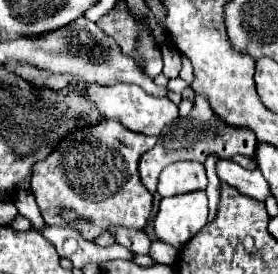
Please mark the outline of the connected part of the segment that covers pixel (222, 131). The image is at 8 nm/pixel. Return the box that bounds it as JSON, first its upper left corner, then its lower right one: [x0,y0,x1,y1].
[139,93,259,193]

